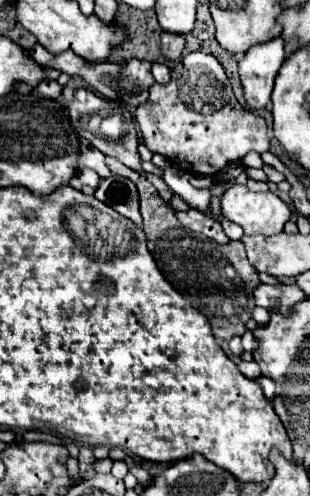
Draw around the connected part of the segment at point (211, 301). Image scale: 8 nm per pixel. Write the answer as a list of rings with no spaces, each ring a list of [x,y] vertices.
[[[108,157],[106,163],[112,173],[124,175],[136,183],[140,193],[140,211],[144,219],[144,233],[148,237],[148,249],[156,259],[162,275],[172,283],[174,289],[186,295],[192,305],[200,309],[200,313],[208,317],[216,337],[230,339],[234,335],[242,335],[246,331],[244,325],[252,317],[252,311],[256,307],[252,295],[254,285],[260,283],[258,271],[248,263],[244,243],[228,241],[226,245],[222,245],[178,225],[174,211],[166,205],[166,201],[158,195],[156,187],[144,175],[134,173],[112,157]]]

